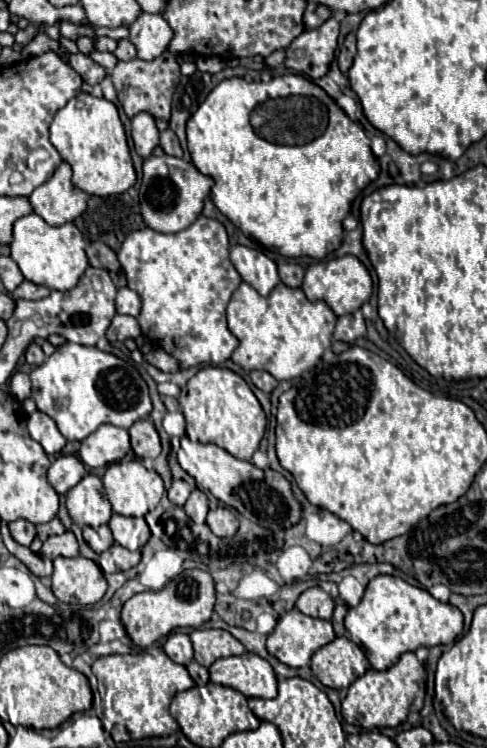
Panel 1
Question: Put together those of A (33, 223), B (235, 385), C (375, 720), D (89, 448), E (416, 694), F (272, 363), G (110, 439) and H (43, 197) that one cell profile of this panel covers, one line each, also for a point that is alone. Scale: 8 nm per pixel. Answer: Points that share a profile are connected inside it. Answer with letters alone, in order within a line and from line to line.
A
B
C E
D G
F
H

